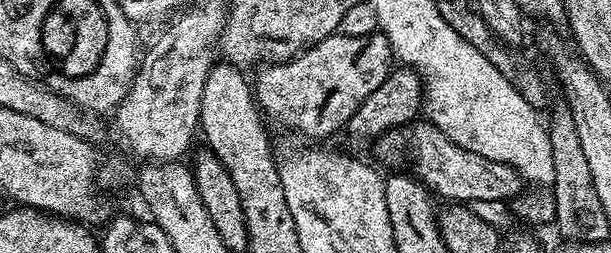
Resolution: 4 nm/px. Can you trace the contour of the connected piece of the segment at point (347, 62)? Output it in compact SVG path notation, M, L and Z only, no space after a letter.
M340 32L315 43L311 49L302 50L294 58L285 62L265 64L256 71L255 97L260 109L266 115L274 114L281 122L286 122L293 130L306 134L309 140L329 138L333 133L344 131L345 125L355 116L359 104L387 80L389 71L394 65L393 49L389 46L389 37L380 32L364 34L363 36L347 36Z

